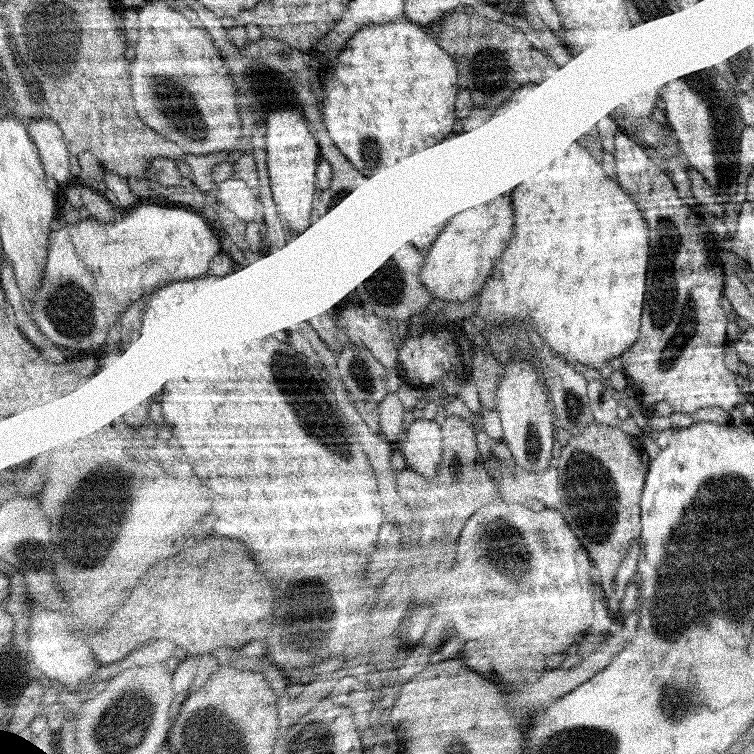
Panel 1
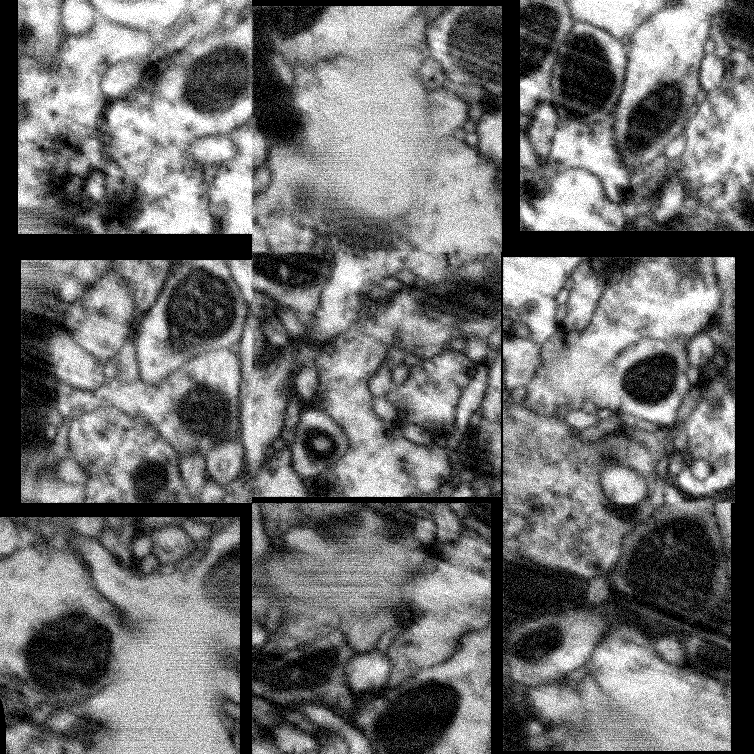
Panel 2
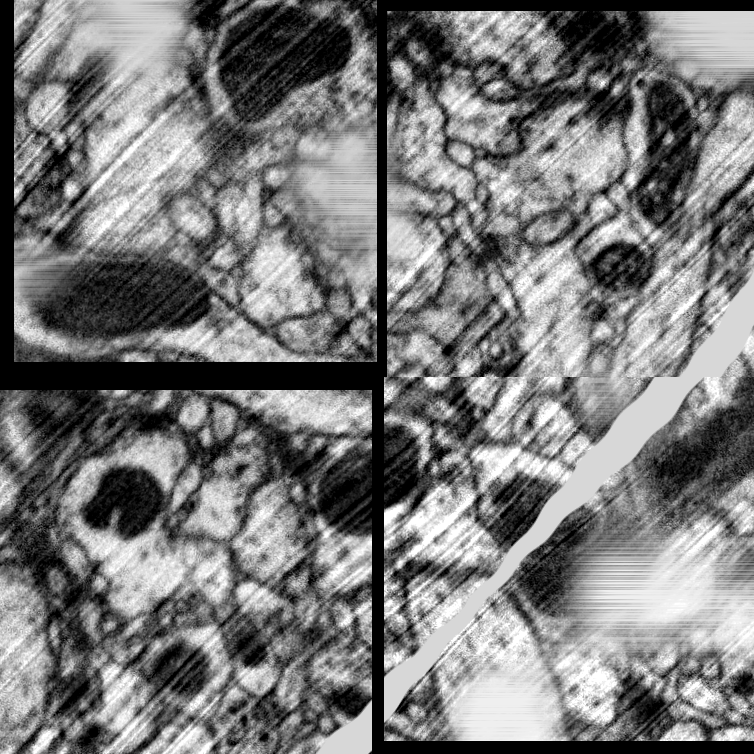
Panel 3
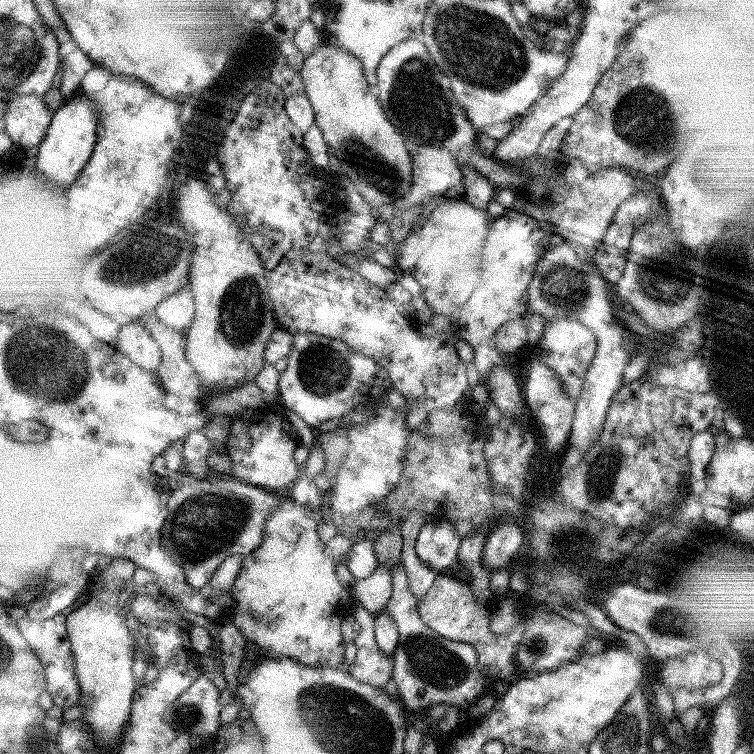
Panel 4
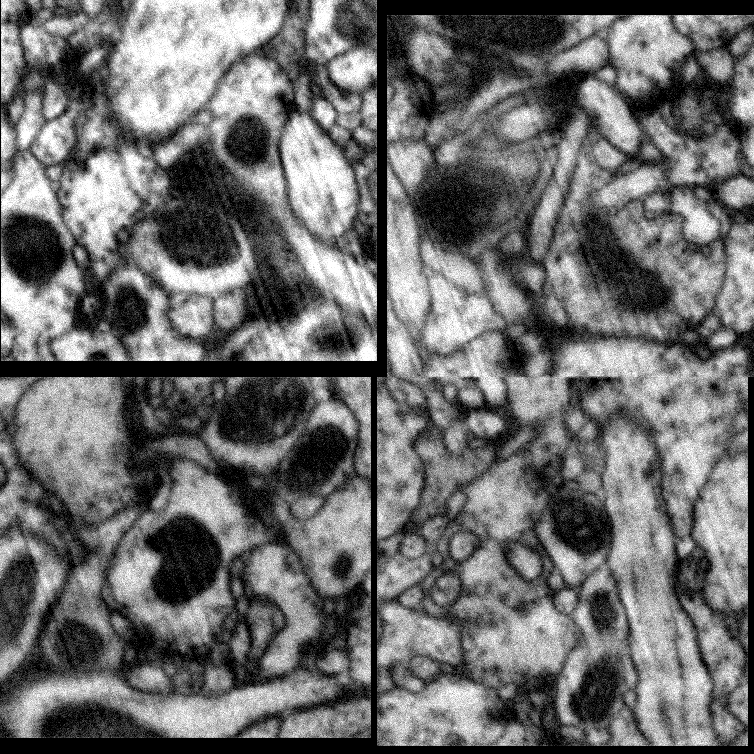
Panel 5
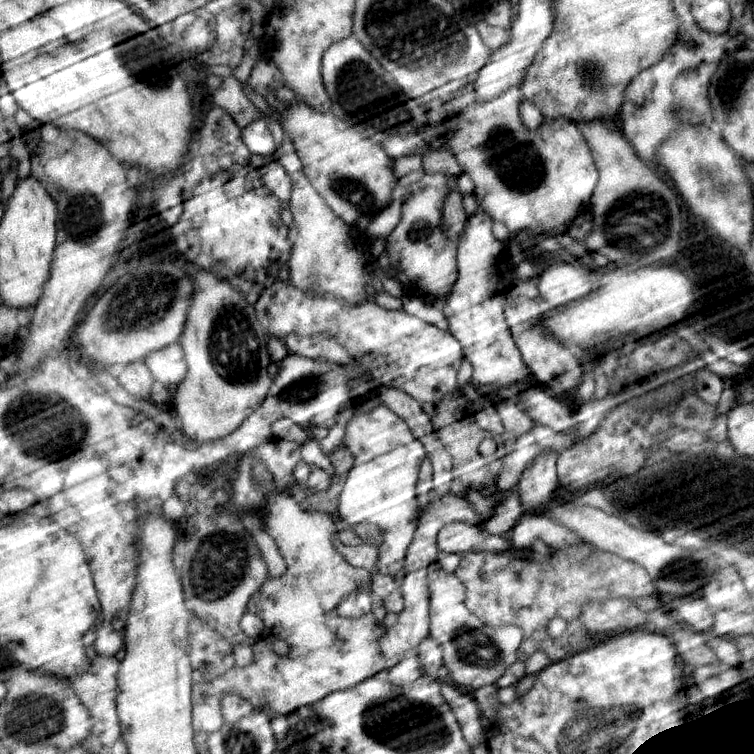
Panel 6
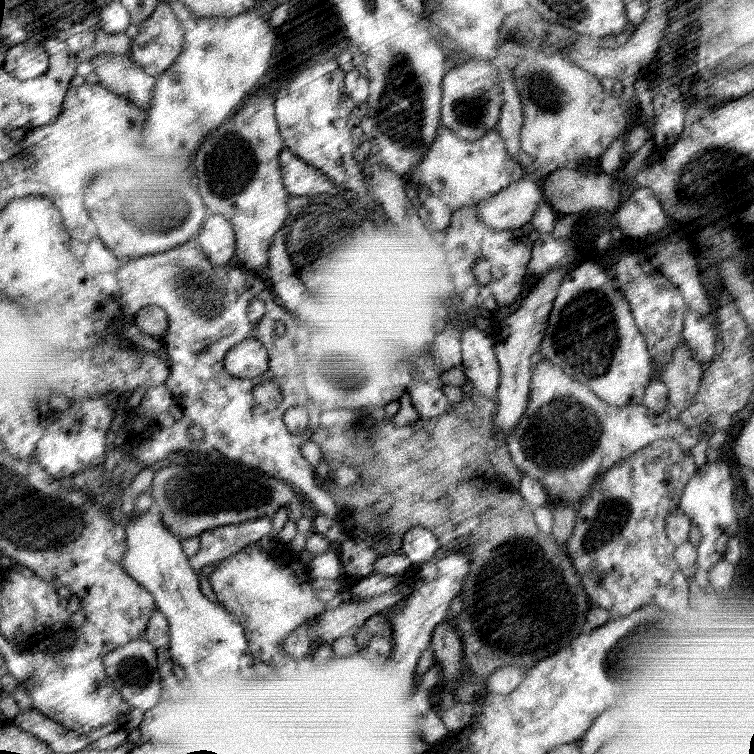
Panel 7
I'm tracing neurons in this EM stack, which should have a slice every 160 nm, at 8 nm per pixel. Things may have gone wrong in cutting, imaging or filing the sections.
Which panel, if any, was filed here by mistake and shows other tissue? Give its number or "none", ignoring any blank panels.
1

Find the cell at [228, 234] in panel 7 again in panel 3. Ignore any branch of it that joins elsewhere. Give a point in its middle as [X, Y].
[541, 425]

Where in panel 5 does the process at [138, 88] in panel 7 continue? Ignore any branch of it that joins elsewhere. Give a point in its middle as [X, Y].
[355, 70]

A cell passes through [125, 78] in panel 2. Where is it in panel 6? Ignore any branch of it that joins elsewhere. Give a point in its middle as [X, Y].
[138, 379]

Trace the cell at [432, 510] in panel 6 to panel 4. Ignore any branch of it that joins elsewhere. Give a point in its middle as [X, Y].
[375, 591]

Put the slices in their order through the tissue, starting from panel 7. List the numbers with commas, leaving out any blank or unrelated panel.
7, 2, 4, 6, 5, 3

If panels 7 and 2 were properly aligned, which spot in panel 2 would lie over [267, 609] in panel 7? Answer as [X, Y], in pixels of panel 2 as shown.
[440, 622]

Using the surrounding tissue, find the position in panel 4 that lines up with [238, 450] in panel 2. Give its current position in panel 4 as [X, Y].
[539, 433]

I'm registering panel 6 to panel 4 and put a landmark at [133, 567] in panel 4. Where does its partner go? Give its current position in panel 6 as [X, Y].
[170, 607]

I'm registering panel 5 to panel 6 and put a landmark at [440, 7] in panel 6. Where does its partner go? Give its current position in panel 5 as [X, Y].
[226, 390]

